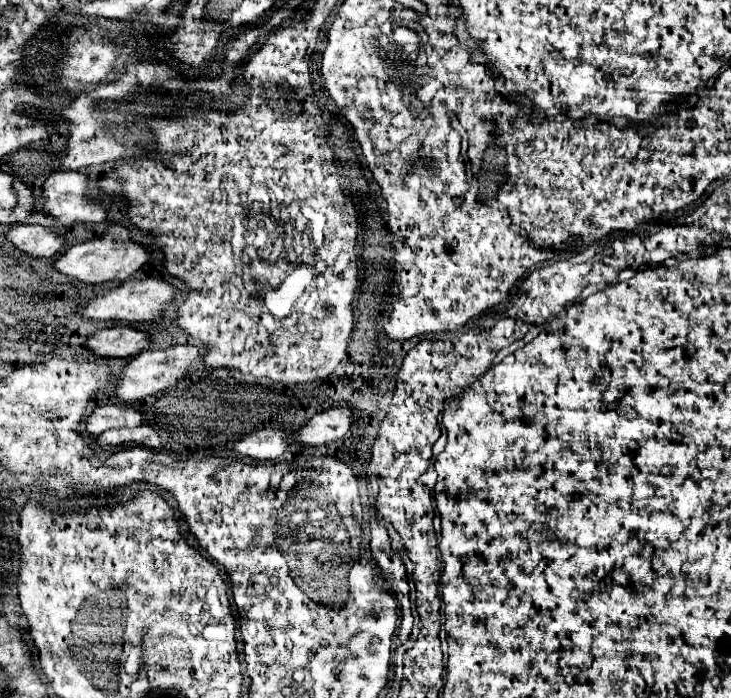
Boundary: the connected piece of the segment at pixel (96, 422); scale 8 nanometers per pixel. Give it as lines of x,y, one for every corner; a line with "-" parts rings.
105,404
87,418
87,432
93,436
103,434
109,428
139,426
145,422
145,412
131,404

